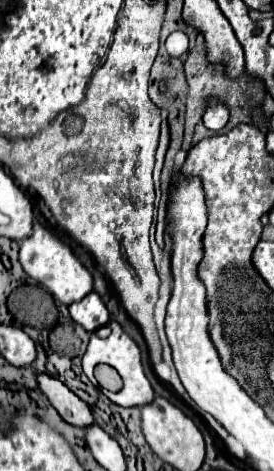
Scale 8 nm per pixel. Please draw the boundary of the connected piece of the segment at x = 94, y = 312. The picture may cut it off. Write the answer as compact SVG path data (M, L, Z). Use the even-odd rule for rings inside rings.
M91 291L89 297L85 297L85 301L77 301L73 305L69 305L69 313L71 313L73 321L79 323L89 333L93 333L99 327L109 323L109 311L95 291Z

